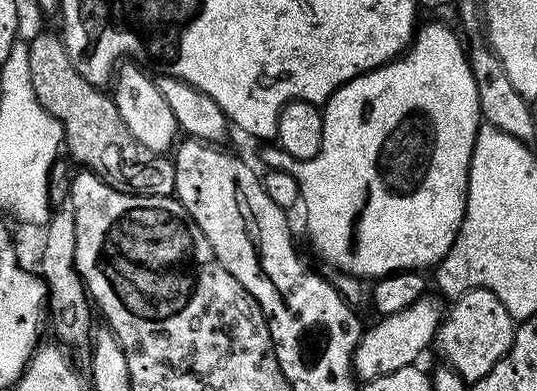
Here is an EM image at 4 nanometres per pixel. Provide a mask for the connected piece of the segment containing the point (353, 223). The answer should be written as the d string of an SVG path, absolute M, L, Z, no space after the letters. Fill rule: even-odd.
M427 25L424 29L422 26L416 32L409 48L398 59L390 61L388 65L382 65L379 69L371 69L360 77L354 77L349 83L333 91L333 95L321 109L323 142L318 155L290 166L289 171L299 180L301 209L307 212L307 229L311 232L311 241L329 264L336 265L336 270L350 273L352 277L360 279L378 279L388 277L390 273L404 271L423 271L426 270L426 265L438 266L454 247L467 210L467 172L473 155L475 135L479 132L481 124L479 96L471 74L471 63L460 34L456 30L455 33L447 25Z

